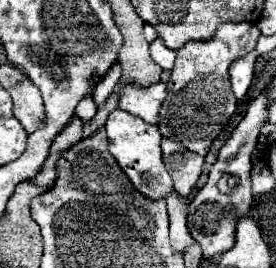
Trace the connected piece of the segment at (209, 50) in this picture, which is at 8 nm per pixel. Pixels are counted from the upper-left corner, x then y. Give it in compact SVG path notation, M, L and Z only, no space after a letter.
M226 22L208 40L186 42L176 56L174 68L170 70L168 96L160 106L160 134L178 144L188 146L190 152L206 156L210 144L222 132L224 124L236 110L236 96L230 88L228 66L232 60L252 52L260 36L258 22Z

